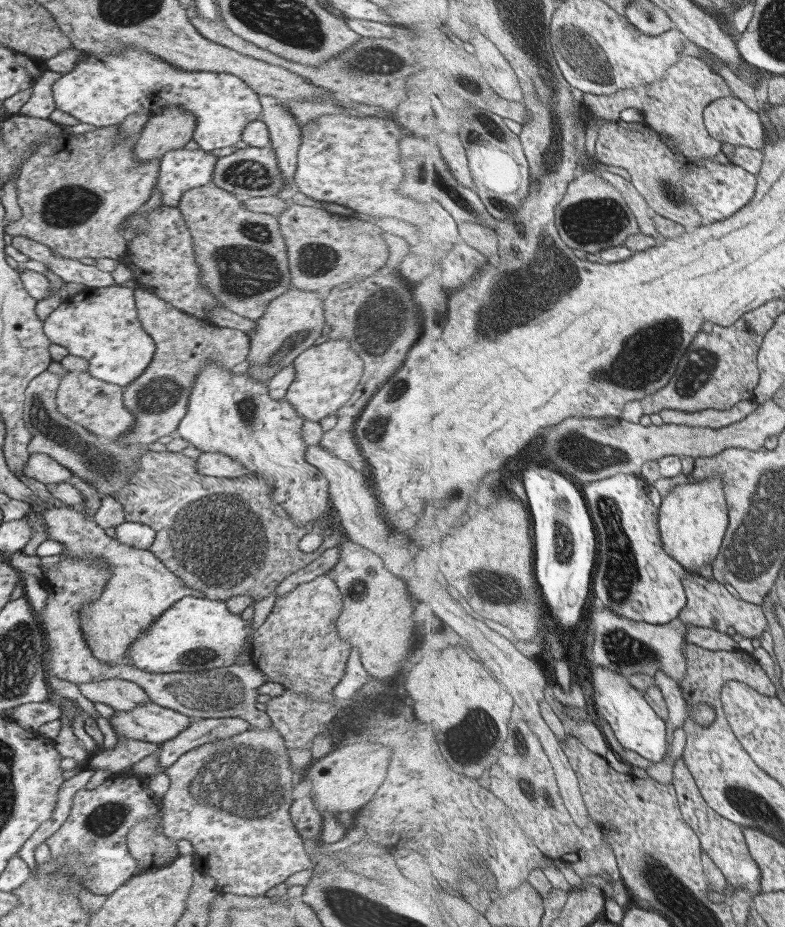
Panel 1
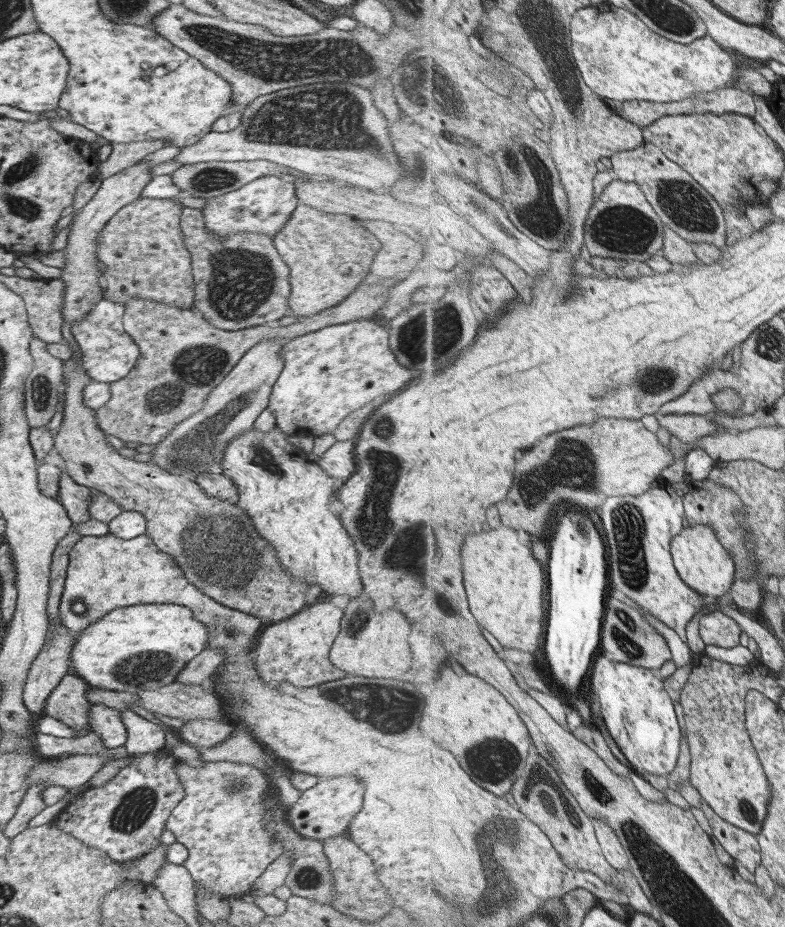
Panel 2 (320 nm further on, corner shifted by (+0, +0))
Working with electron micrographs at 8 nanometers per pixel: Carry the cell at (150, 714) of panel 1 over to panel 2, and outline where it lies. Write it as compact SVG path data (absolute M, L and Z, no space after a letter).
M195 719L179 727L179 738L188 745L211 748L232 734L233 725L217 720Z

